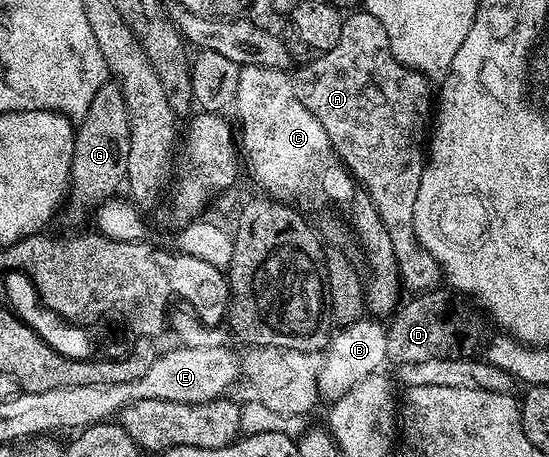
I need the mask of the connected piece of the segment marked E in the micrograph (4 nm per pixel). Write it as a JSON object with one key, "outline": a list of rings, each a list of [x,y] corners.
{"outline":[[[205,344],[200,347],[178,346],[176,350],[164,351],[159,355],[154,364],[147,370],[142,378],[130,382],[130,394],[128,406],[142,400],[166,400],[180,401],[183,404],[205,404],[225,397],[230,386],[241,377],[240,357],[237,351],[232,352],[224,346],[212,346]]]}

